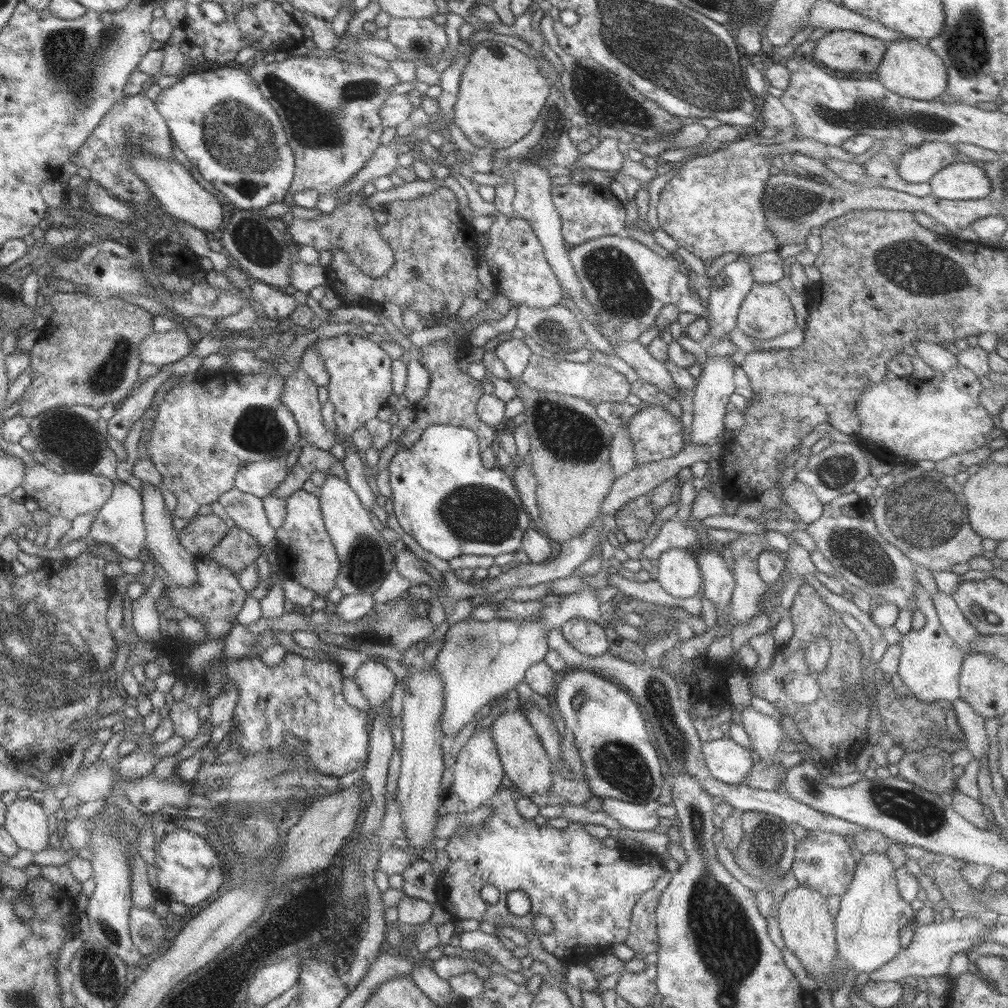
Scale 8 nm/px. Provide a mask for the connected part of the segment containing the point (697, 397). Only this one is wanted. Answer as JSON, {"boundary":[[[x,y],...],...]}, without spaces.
{"boundary":[[[724,356],[706,357],[703,368],[697,377],[697,383],[693,387],[692,400],[692,420],[689,430],[689,442],[695,445],[705,445],[713,442],[720,436],[723,428],[723,414],[725,405],[729,402],[730,394],[733,394],[733,363]]]}

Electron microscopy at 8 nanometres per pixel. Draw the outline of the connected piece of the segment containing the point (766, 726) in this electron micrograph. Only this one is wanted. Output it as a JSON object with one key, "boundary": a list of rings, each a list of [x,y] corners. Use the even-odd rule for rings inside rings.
{"boundary":[[[750,705],[741,709],[739,722],[751,742],[751,748],[759,756],[759,761],[763,761],[765,765],[779,763],[780,753],[777,747],[783,736],[779,723],[769,715],[754,711]]]}

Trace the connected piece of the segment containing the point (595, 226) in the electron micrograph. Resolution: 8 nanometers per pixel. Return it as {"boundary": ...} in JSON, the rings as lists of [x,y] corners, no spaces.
{"boundary":[[[591,182],[551,184],[550,195],[560,218],[561,238],[571,247],[593,238],[622,234],[625,226],[625,209],[606,187]]]}

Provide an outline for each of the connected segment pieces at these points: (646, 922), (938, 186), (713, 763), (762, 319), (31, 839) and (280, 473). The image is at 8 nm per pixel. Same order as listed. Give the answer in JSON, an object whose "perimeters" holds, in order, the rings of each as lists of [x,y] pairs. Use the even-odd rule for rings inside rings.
{"perimeters":[[[[655,889],[646,890],[631,909],[628,935],[622,943],[634,953],[649,954],[657,950],[654,912],[659,896],[660,892]]],[[[953,162],[929,177],[930,192],[947,201],[983,199],[991,191],[979,163]]],[[[726,735],[700,743],[703,763],[713,779],[728,784],[741,785],[752,767],[749,750],[735,744]]],[[[754,282],[735,320],[735,328],[758,341],[771,340],[795,326],[791,303],[777,284]]],[[[34,798],[15,799],[5,807],[3,826],[5,832],[13,839],[18,850],[29,850],[33,854],[40,850],[49,849],[49,832],[47,830],[47,816],[41,806],[34,803]]],[[[263,459],[248,462],[234,476],[233,487],[243,494],[263,499],[287,476],[283,459]]]]}

